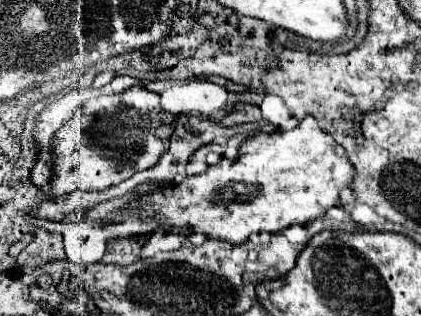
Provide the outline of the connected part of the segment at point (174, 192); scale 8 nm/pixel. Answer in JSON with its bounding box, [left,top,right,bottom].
[128,116,354,244]

